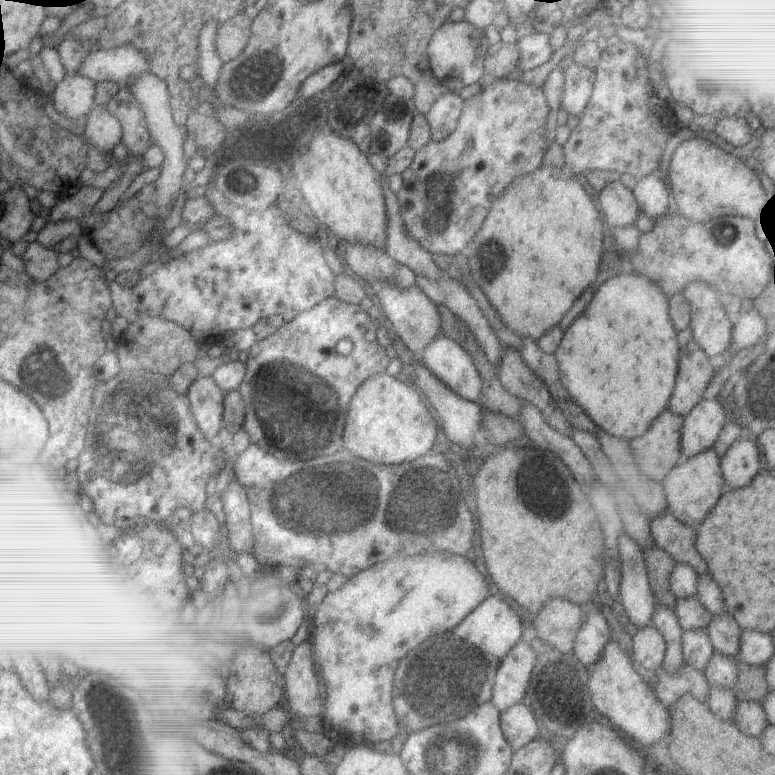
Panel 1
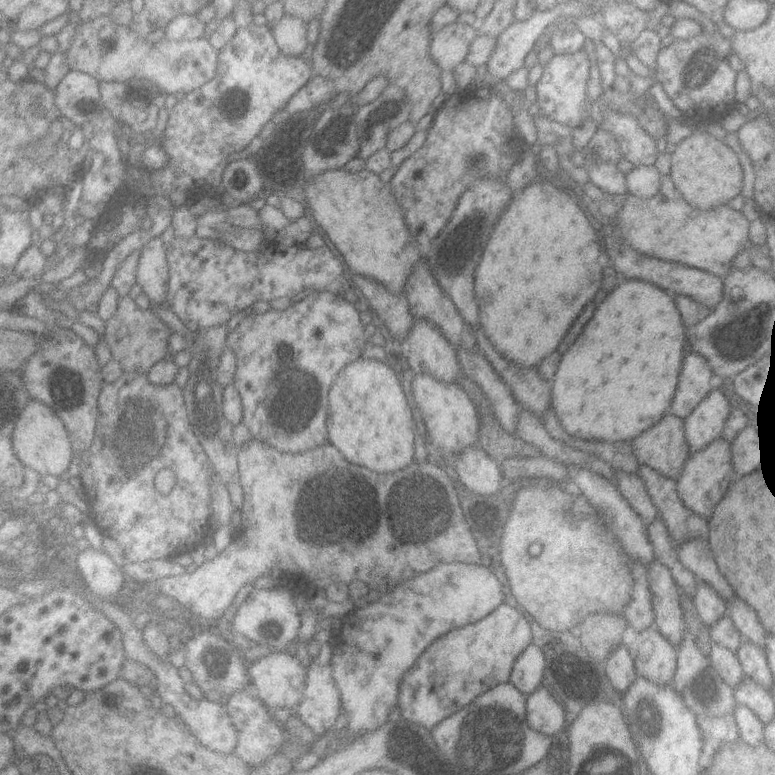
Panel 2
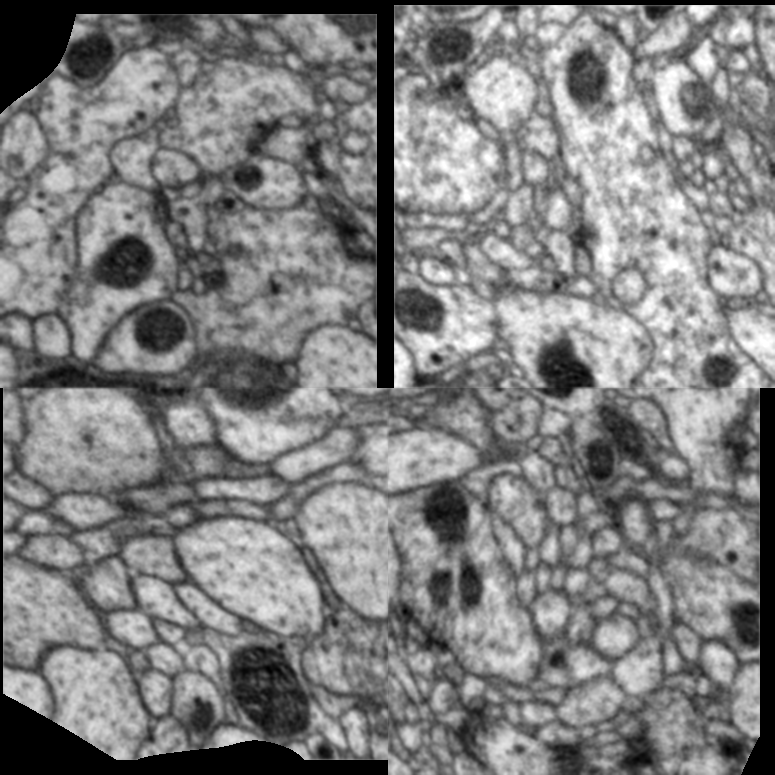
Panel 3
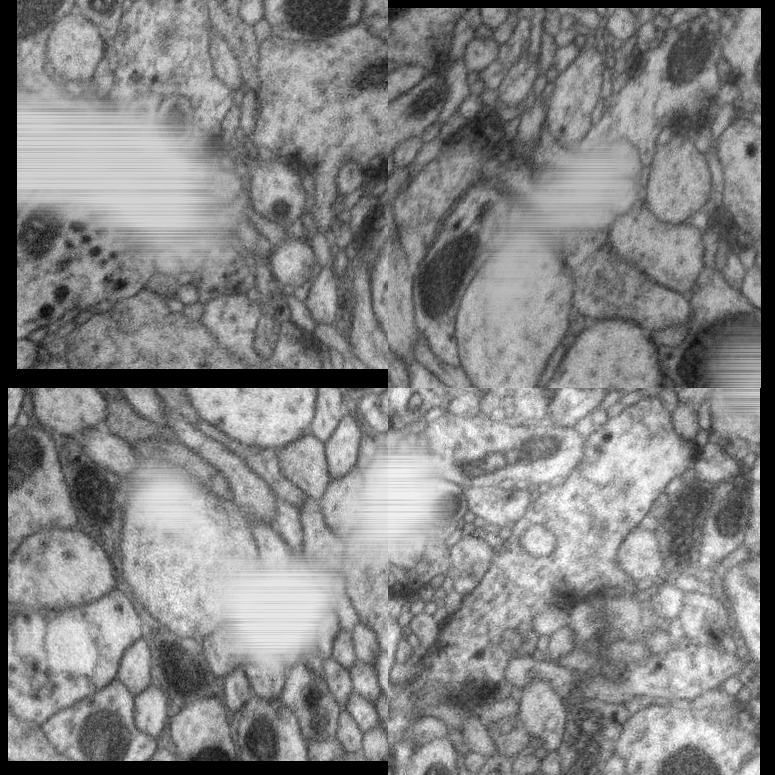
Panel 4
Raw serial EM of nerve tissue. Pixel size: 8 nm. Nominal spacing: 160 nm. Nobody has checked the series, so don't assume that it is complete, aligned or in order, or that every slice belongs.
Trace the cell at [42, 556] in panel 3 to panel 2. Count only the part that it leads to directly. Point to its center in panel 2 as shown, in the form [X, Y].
[683, 525]

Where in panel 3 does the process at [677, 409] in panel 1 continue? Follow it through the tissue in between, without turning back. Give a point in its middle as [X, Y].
[212, 616]

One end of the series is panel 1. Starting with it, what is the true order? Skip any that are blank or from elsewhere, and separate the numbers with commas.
1, 2, 4, 3

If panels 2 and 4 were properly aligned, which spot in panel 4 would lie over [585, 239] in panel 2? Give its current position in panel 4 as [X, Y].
[553, 269]

